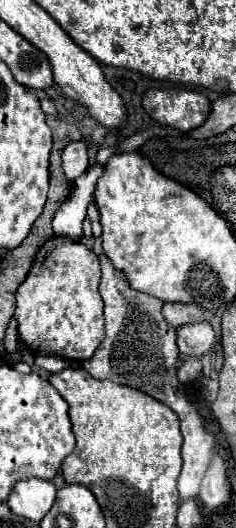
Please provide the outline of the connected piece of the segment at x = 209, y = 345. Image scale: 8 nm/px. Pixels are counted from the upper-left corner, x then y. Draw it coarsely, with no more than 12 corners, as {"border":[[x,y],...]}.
{"border":[[207,321],[177,329],[185,357],[213,349],[215,331]]}

